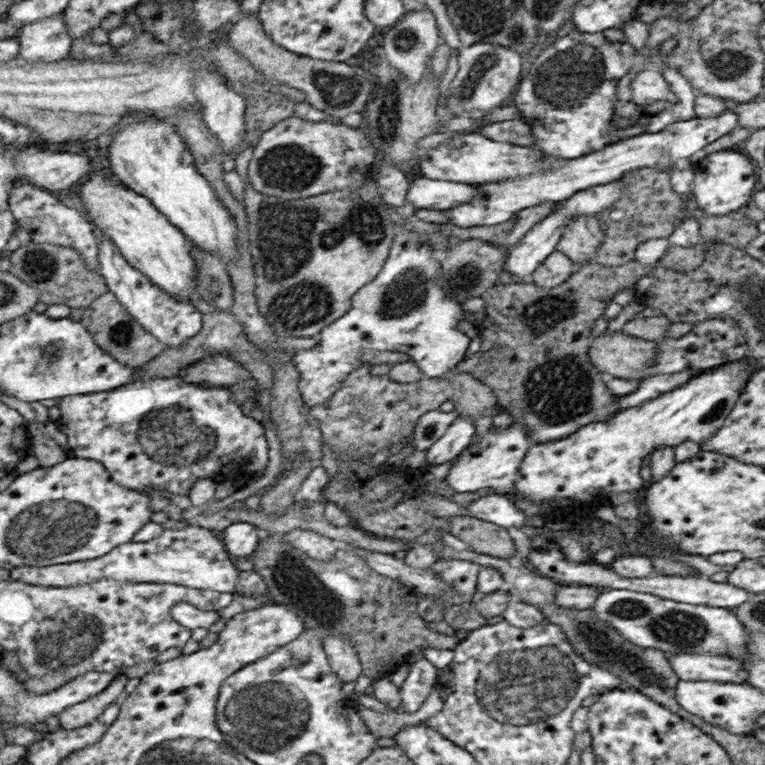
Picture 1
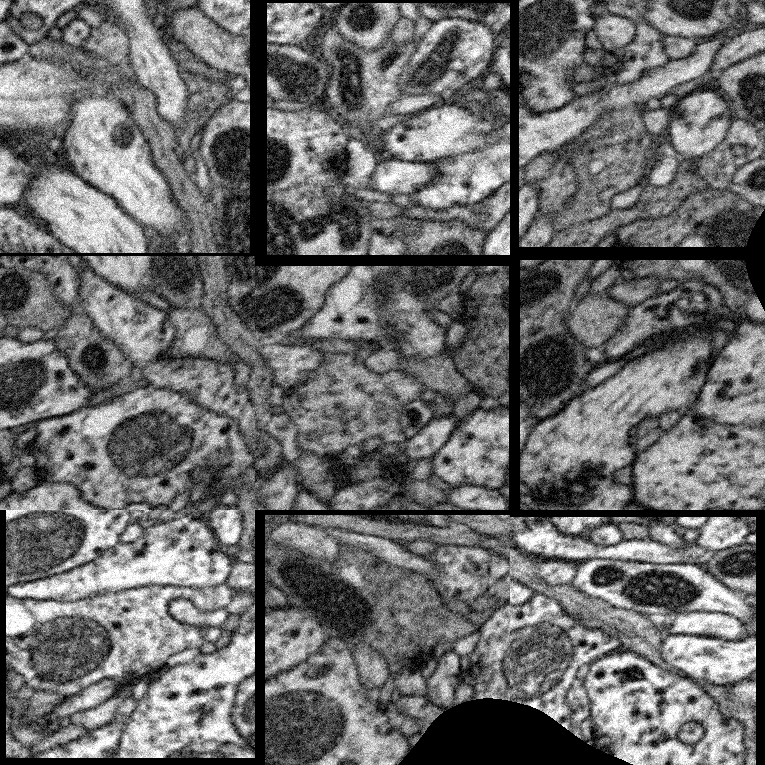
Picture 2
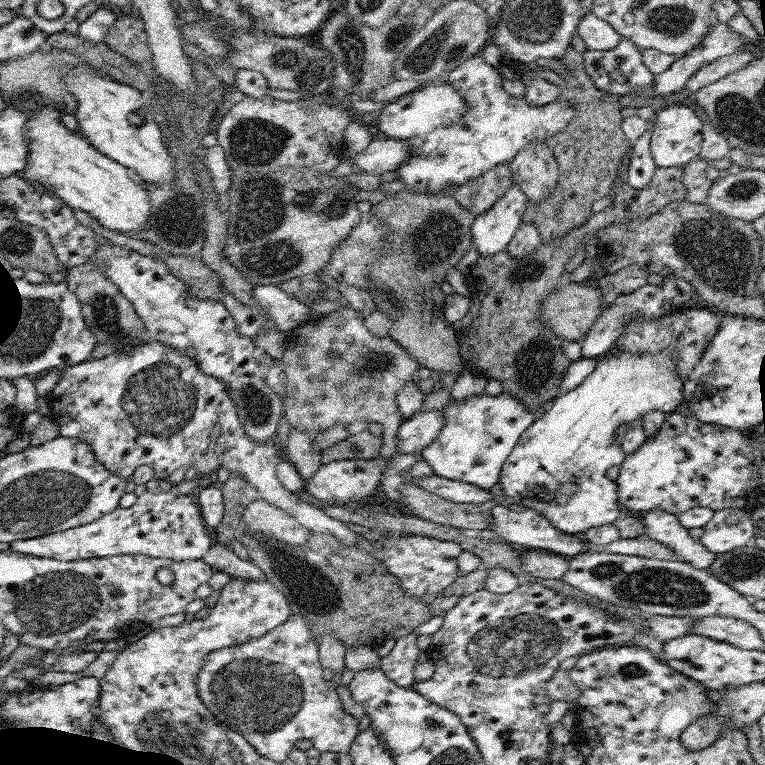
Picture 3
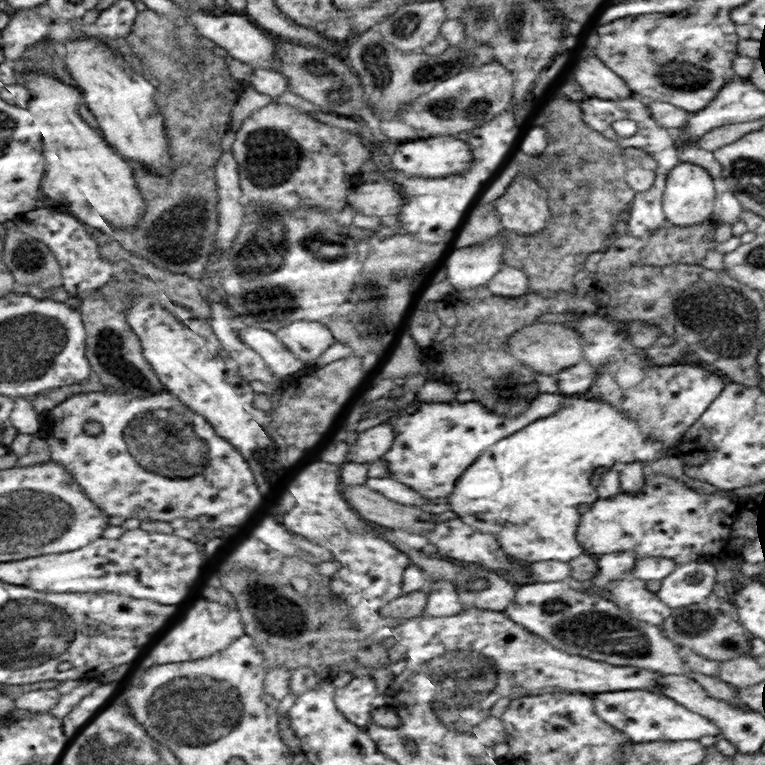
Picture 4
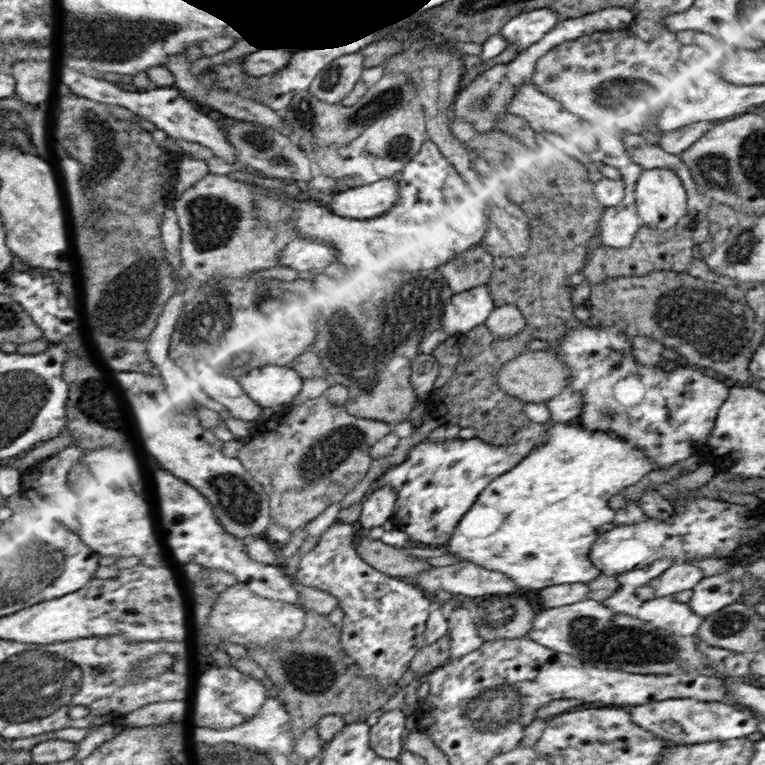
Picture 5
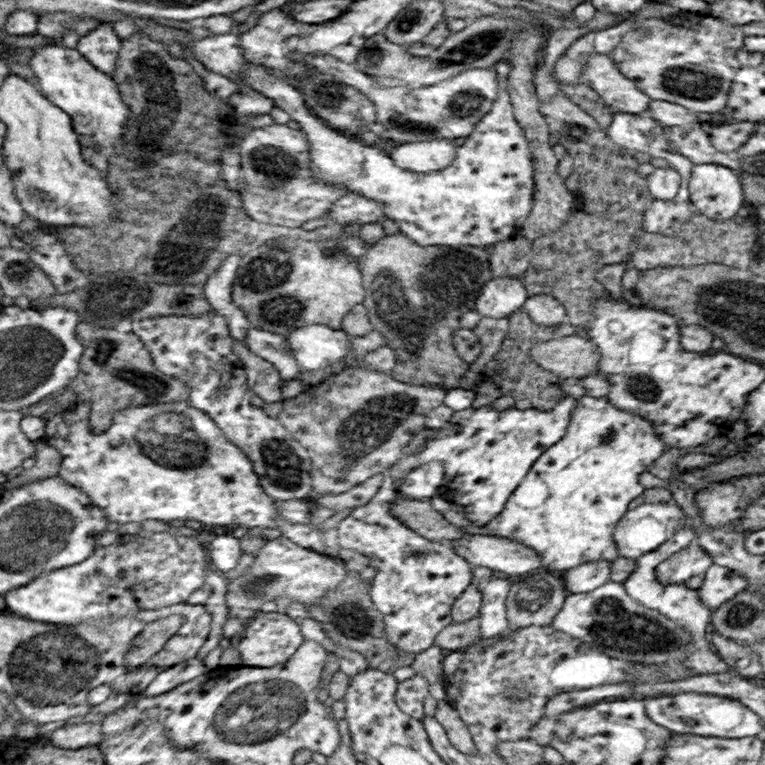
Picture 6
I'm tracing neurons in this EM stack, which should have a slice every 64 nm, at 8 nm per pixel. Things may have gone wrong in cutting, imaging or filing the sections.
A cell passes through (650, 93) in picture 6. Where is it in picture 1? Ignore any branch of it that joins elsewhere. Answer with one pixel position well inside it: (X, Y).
(717, 52)

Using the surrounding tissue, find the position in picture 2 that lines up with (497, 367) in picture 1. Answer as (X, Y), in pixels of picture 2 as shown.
(477, 356)

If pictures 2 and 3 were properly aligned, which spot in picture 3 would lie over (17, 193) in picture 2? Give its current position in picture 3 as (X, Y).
(29, 160)

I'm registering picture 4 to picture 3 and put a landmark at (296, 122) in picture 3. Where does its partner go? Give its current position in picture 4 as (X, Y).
(317, 140)

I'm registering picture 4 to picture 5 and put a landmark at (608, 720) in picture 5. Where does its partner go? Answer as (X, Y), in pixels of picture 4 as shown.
(564, 705)

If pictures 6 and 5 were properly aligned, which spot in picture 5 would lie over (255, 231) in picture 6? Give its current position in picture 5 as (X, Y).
(191, 286)

